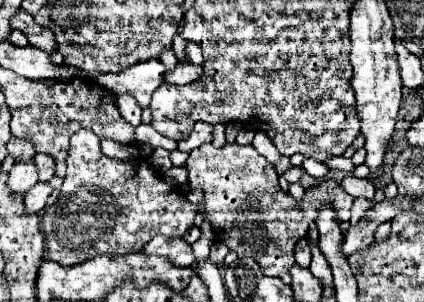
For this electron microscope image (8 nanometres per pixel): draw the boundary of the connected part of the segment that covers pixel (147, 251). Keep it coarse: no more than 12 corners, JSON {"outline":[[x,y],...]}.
{"outline":[[156,235],[144,255],[162,255],[176,267],[194,265],[190,245],[178,237]]}

